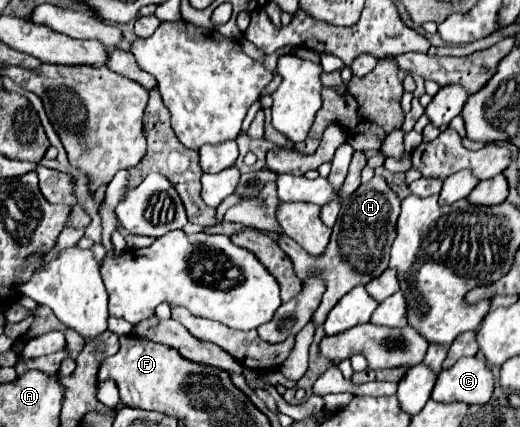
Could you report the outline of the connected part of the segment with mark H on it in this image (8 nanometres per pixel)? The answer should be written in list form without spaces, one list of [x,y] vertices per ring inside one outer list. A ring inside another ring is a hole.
[[[374,176],[368,184],[360,184],[360,188],[354,194],[344,198],[324,256],[308,256],[308,252],[304,252],[304,248],[300,248],[290,236],[286,236],[284,232],[278,234],[276,242],[290,256],[294,272],[300,278],[300,282],[304,284],[306,278],[316,276],[322,278],[326,284],[326,292],[320,300],[320,306],[312,314],[312,322],[316,328],[324,324],[328,312],[336,306],[336,302],[344,294],[348,294],[358,284],[368,284],[388,268],[388,252],[396,236],[398,214],[400,214],[400,198],[388,188],[384,178]]]

